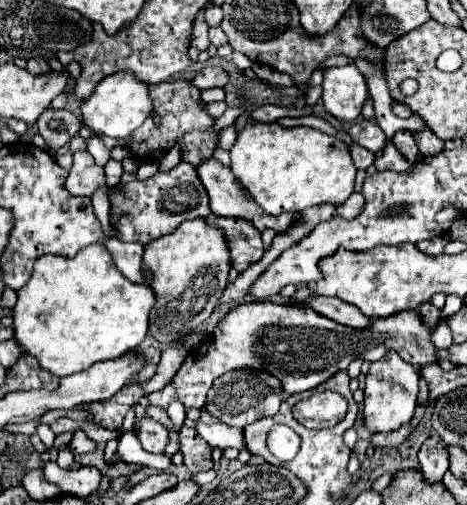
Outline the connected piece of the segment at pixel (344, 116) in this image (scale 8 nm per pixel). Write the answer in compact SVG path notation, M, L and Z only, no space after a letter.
M354 63L346 67L328 67L322 83L322 101L330 115L352 123L360 117L368 101L368 87Z

